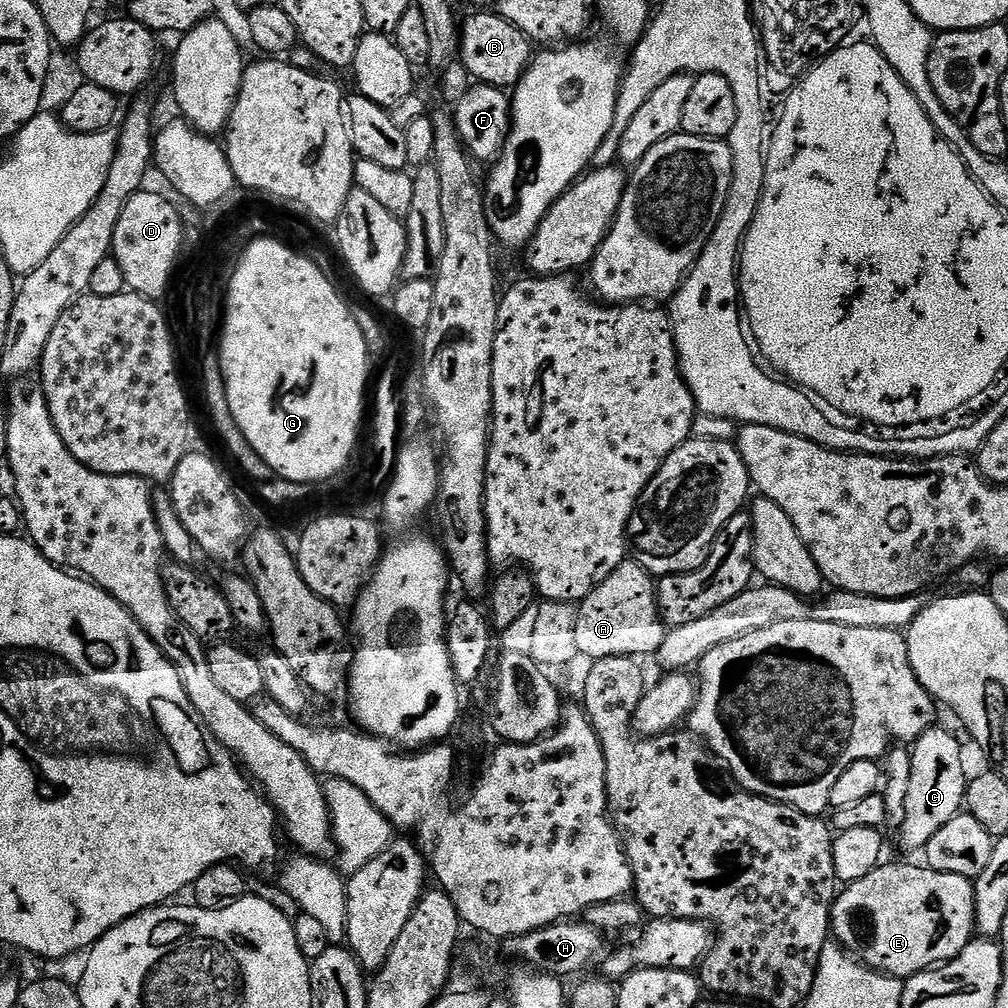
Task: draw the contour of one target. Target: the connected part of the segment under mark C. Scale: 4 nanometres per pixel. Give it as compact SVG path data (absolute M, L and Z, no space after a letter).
M933 726L915 741L912 753L912 773L910 791L906 794L906 814L898 825L900 840L908 848L923 850L950 822L950 818L961 815L966 804L966 775L964 776L964 756L960 744L941 726Z

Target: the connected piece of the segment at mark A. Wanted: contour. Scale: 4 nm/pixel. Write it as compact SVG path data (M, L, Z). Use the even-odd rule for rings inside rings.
M625 562L599 584L584 600L579 601L577 610L577 650L589 661L630 656L651 657L663 644L666 625L660 619L660 608L656 605L656 585L651 572L638 563Z

